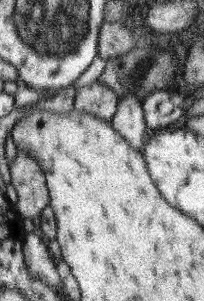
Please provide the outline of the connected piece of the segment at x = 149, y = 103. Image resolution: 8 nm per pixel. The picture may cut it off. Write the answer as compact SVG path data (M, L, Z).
M157 90L147 94L142 102L144 119L150 132L165 130L169 124L178 121L184 114L185 103L181 103L182 96L169 94L167 91Z

